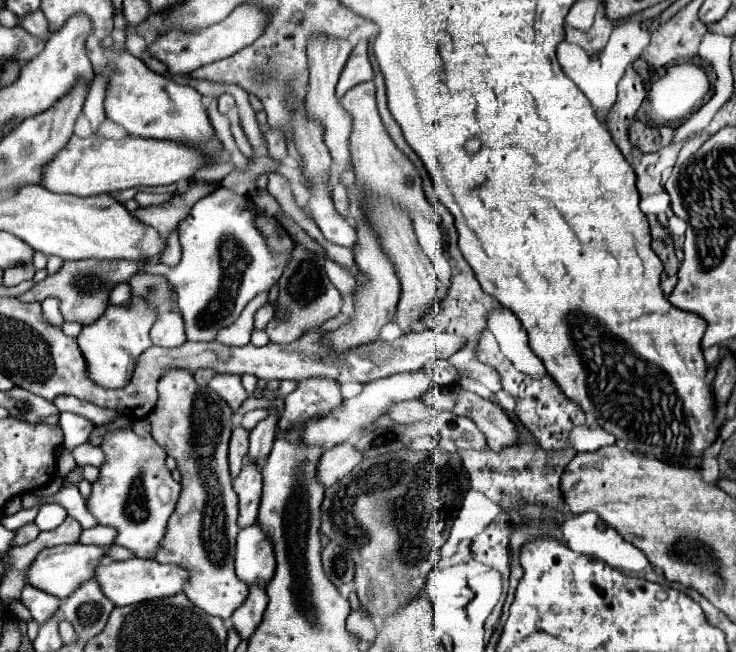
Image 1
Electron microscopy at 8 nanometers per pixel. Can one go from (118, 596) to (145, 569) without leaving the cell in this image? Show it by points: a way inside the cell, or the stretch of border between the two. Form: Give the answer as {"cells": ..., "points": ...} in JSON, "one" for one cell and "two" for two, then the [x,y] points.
{"cells":"one","points":[[131,583]]}

